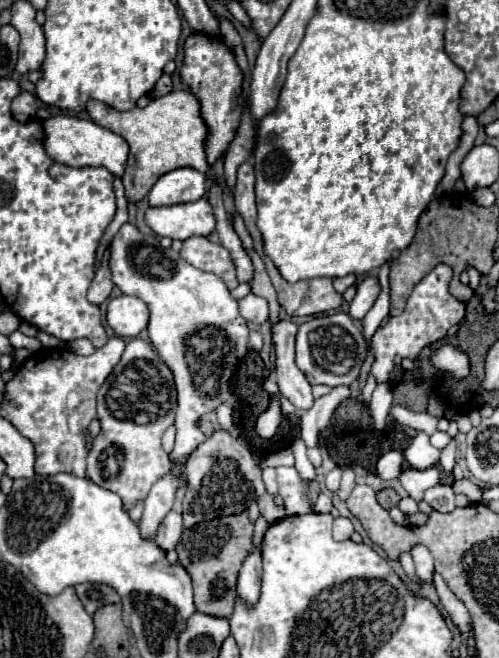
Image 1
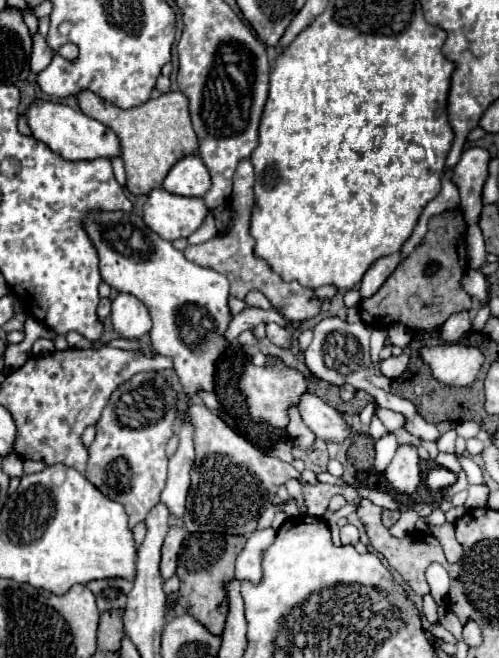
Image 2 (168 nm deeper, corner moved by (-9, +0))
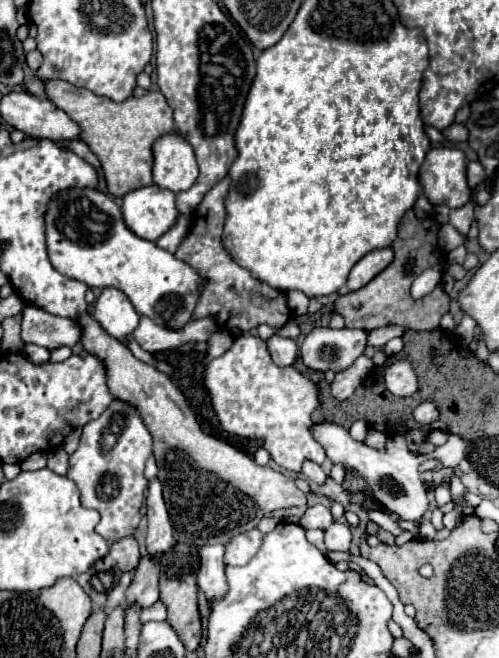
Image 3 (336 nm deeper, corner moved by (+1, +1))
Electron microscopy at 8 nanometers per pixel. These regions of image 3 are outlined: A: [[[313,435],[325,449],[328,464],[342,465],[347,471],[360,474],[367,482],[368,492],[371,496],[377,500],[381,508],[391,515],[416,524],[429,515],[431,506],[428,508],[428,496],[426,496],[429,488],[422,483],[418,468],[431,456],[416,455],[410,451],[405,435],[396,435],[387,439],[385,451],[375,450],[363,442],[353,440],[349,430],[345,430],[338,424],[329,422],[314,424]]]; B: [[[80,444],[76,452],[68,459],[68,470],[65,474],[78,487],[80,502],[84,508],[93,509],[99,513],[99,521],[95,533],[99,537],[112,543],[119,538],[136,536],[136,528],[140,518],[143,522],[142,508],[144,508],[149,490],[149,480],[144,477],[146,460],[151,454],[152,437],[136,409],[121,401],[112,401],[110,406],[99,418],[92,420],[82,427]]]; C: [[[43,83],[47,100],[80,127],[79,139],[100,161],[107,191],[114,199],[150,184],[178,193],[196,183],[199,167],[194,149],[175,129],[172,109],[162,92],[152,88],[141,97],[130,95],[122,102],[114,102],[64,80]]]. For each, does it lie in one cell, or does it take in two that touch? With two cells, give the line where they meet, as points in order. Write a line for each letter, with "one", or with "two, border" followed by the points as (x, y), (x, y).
A: one
B: one
C: two, border (175, 130), (163, 133), (151, 146), (153, 183)

